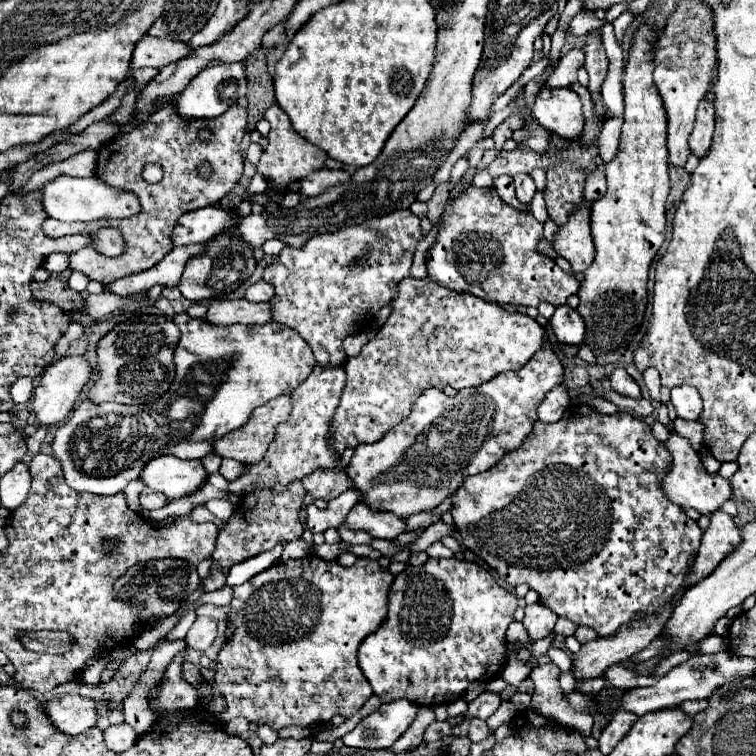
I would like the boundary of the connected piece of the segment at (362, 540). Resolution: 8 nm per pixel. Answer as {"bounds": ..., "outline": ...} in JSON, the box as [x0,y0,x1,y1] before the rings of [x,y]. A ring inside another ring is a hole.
{"bounds":[338,528,372,544],"outline":[[[338,528],[338,534],[340,538],[346,542],[346,544],[370,544],[372,542],[372,536],[368,532],[354,532],[352,528]]]}

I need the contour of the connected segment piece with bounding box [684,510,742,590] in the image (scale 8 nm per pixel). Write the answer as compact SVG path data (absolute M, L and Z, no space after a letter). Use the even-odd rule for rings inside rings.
M718 510L710 518L710 526L702 536L702 544L698 550L698 556L694 560L694 566L690 570L690 576L686 578L686 588L698 584L702 578L706 578L724 558L730 550L734 550L740 544L740 530L732 522L732 518Z

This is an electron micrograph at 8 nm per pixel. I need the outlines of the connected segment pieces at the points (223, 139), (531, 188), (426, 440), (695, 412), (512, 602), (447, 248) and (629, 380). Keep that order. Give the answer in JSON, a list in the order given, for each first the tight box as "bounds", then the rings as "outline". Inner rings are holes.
[{"bounds":[68,104,246,284],"outline":[[[164,104],[162,110],[154,112],[146,122],[142,122],[132,132],[124,134],[122,138],[112,140],[106,144],[98,154],[96,164],[96,176],[118,190],[136,192],[142,212],[134,214],[120,224],[114,224],[114,228],[124,232],[126,250],[122,256],[106,258],[98,254],[92,246],[78,250],[68,256],[70,270],[82,272],[90,280],[96,280],[100,284],[114,282],[116,278],[122,278],[126,274],[144,272],[152,266],[156,266],[170,250],[172,250],[172,230],[178,218],[186,212],[210,206],[220,202],[240,180],[242,176],[242,138],[246,134],[246,108],[242,106],[230,106],[222,116],[216,120],[178,120],[178,114],[172,104]],[[202,128],[212,130],[212,142],[200,142],[198,132]],[[148,162],[158,162],[164,168],[162,182],[148,186],[142,180],[142,168]],[[208,162],[212,166],[212,176],[202,178],[198,174],[198,168]]]},{"bounds":[514,174,536,202],"outline":[[[516,174],[514,176],[514,184],[516,184],[516,198],[520,202],[530,202],[536,194],[536,184],[534,180],[530,178],[530,174]]]},{"bounds":[346,342,564,518],"outline":[[[547,342],[522,370],[498,374],[486,384],[460,390],[456,396],[446,396],[442,390],[436,388],[426,390],[416,400],[412,414],[398,426],[394,426],[380,442],[358,444],[346,470],[354,484],[352,488],[360,490],[366,496],[366,500],[362,502],[370,504],[370,508],[394,512],[398,518],[408,518],[416,512],[428,512],[436,508],[446,496],[450,496],[462,484],[464,478],[484,472],[486,468],[492,468],[498,460],[502,460],[506,452],[520,448],[524,438],[532,430],[534,422],[538,420],[536,416],[538,404],[542,404],[542,400],[546,398],[546,392],[550,392],[554,386],[562,382],[564,370],[560,358],[556,356],[552,344]]]},{"bounds":[670,386,702,420],"outline":[[[678,386],[672,390],[670,402],[684,420],[698,420],[702,412],[702,398],[694,386]]]},{"bounds":[358,558,518,706],"outline":[[[430,558],[424,566],[408,566],[390,588],[390,608],[384,624],[358,650],[358,664],[382,702],[400,698],[418,706],[452,704],[474,682],[488,682],[506,662],[506,630],[514,620],[518,598],[502,588],[488,570],[456,558]]]},{"bounds":[426,186,580,306],"outline":[[[468,186],[452,202],[446,204],[436,240],[426,252],[428,278],[454,292],[466,292],[480,300],[496,302],[500,306],[504,304],[538,306],[540,302],[550,302],[554,306],[566,304],[566,298],[578,292],[580,282],[574,274],[572,276],[566,274],[552,258],[546,258],[536,252],[536,244],[540,238],[542,238],[542,224],[530,212],[520,212],[508,206],[492,186],[490,188]]]},{"bounds":[608,368,642,398],"outline":[[[614,368],[608,374],[608,380],[610,380],[610,384],[616,392],[620,392],[624,396],[630,396],[630,398],[642,398],[638,384],[634,382],[634,378],[624,368]]]}]

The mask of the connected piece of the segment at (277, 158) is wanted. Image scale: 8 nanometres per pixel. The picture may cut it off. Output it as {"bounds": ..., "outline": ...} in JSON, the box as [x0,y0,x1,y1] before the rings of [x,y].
{"bounds":[258,104,326,190],"outline":[[[272,104],[270,108],[266,108],[264,110],[264,118],[270,122],[272,130],[268,134],[268,148],[262,152],[262,158],[258,162],[258,172],[264,174],[264,178],[268,180],[270,186],[282,190],[288,184],[306,178],[310,172],[324,168],[326,152],[322,152],[318,146],[306,142],[306,138],[296,134],[296,130],[292,128],[286,112],[278,104]]]}

